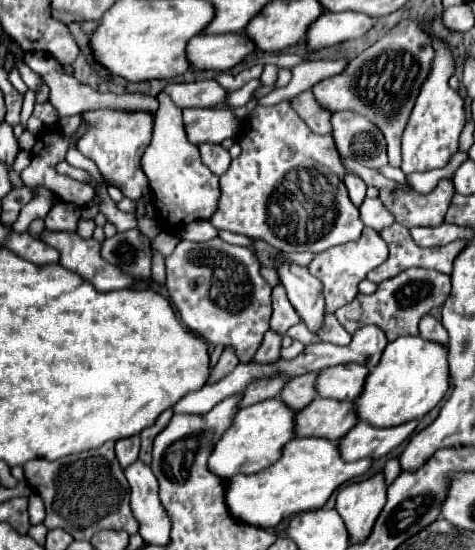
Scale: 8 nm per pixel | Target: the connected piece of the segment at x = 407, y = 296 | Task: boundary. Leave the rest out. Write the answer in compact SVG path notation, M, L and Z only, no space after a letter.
M406 269L398 273L394 279L388 279L382 285L378 285L378 291L374 295L360 293L352 303L340 307L336 311L336 317L346 327L348 333L354 333L364 325L378 325L386 331L388 339L394 341L400 335L418 335L420 319L434 307L442 305L448 293L450 293L448 275L432 269Z

